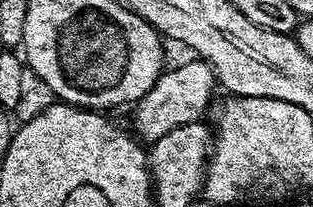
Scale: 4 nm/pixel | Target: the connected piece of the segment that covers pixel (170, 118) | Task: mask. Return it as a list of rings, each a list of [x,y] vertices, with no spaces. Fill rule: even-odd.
[[[196,57],[190,59],[190,63],[181,63],[178,67],[170,66],[162,71],[155,85],[151,85],[149,92],[135,104],[134,111],[137,112],[133,115],[131,131],[138,140],[149,145],[155,144],[159,141],[159,137],[167,137],[171,129],[179,129],[179,125],[198,122],[204,116],[201,114],[205,110],[205,114],[210,110],[214,102],[215,76],[213,70],[209,68],[209,64],[204,59]]]

